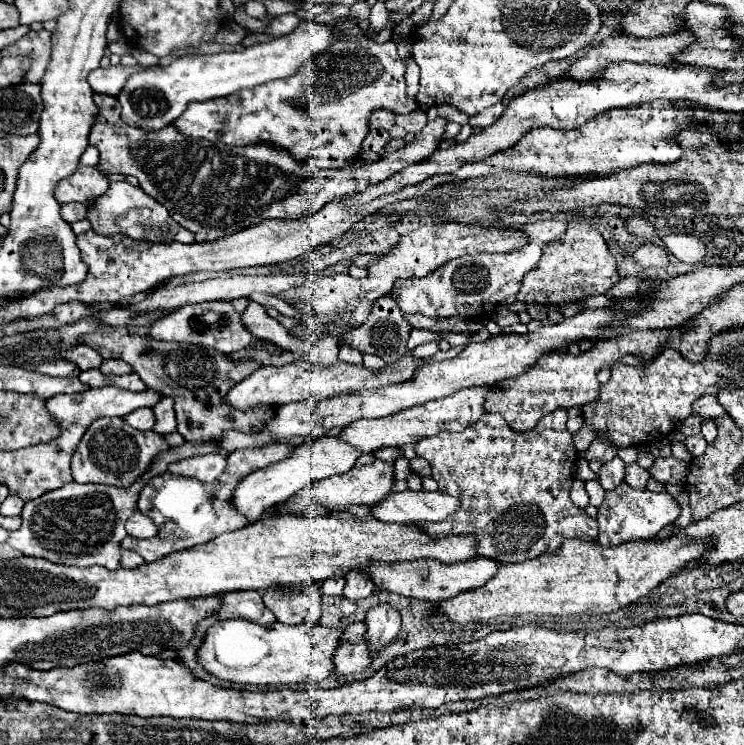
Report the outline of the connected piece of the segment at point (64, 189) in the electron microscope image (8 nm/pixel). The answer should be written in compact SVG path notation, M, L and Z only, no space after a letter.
M80 166L72 176L58 182L56 198L60 204L88 202L108 190L108 178L98 168Z

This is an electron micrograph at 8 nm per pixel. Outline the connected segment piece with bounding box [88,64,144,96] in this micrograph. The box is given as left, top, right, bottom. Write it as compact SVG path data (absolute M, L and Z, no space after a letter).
M108 66L108 68L96 68L92 70L92 74L88 74L88 82L92 86L94 92L98 94L110 94L110 96L118 96L118 92L124 88L124 82L136 74L144 70L144 66L134 66L134 68L126 68L126 66Z

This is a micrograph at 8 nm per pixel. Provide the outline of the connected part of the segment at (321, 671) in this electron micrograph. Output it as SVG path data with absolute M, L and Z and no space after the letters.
M248 620L216 622L204 644L198 650L198 662L214 676L238 684L254 686L288 686L322 682L332 674L332 654L340 644L342 630L320 624L286 626L274 622L270 628L258 626Z

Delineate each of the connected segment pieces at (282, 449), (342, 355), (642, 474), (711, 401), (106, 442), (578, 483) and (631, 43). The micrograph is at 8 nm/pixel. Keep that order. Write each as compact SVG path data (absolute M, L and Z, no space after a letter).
M272 444L272 446L262 446L260 450L234 450L228 456L228 466L224 474L212 484L204 484L196 478L184 478L184 476L172 476L172 474L158 474L148 480L148 484L142 488L140 498L138 498L138 510L146 516L152 518L152 522L158 528L158 536L150 540L136 540L136 538L127 535L122 540L124 550L134 550L138 552L146 562L158 560L170 552L192 548L198 544L204 544L218 534L224 532L234 532L244 526L248 526L248 520L242 518L240 512L234 512L232 494L234 486L240 482L250 472L256 472L272 462L284 460L290 456L294 448L284 446L284 444Z
M341 345L338 357L339 360L347 363L360 364L363 362L362 354L350 345Z
M626 464L626 476L624 476L624 482L636 490L644 490L646 488L646 482L648 482L650 474L648 470L644 470L642 466L638 464Z
M704 394L696 400L696 410L694 410L696 416L702 416L702 418L718 418L718 416L724 416L726 410L716 402L714 396L710 394Z
M98 418L90 424L90 428L86 430L86 434L82 436L78 448L74 450L72 456L72 476L76 482L80 484L108 484L108 486L120 486L120 488L128 488L132 486L142 474L148 472L154 456L158 456L162 450L168 450L168 442L156 434L156 432L140 432L134 430L132 426L128 426L124 422L124 418Z
M574 480L574 482L572 482L572 492L570 492L570 496L572 496L572 502L574 502L576 506L580 506L580 508L588 506L588 494L586 494L586 490L584 490L584 482L582 482L582 480Z
M676 32L676 34L668 34L668 36L658 36L658 38L632 38L632 36L626 36L626 34L618 34L618 36L612 36L612 38L604 40L602 44L592 46L586 54L582 54L576 60L576 64L570 66L566 76L576 80L584 80L584 78L590 78L594 72L606 68L608 64L612 64L612 62L618 64L622 60L638 62L638 64L668 66L668 64L674 64L674 56L680 50L684 50L688 42L692 42L692 36L688 32Z

